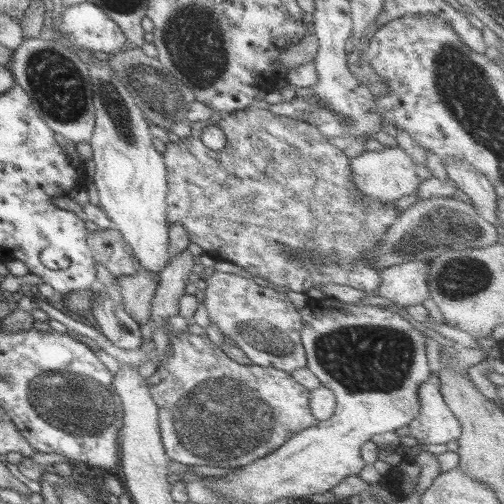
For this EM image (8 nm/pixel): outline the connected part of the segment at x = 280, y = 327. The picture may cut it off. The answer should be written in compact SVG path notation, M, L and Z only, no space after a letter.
M211 270L205 278L201 295L210 324L233 342L253 365L271 367L286 373L306 366L306 356L299 340L300 314L286 294L257 286L251 278Z

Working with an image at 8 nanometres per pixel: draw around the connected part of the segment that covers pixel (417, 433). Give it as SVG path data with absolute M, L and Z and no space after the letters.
M431 374L417 387L419 414L408 424L408 436L417 444L447 444L460 433L459 422L444 404L439 385L436 374Z

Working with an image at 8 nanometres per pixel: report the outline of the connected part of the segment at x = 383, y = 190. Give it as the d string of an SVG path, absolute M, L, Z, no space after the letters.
M386 147L381 151L363 150L361 155L349 158L350 182L357 192L376 202L395 202L401 196L413 194L430 172L425 164L414 163L399 147Z

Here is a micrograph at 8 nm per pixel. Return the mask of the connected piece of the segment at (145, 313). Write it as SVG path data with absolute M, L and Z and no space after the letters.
M139 268L137 274L119 277L119 279L115 279L115 281L119 288L119 294L121 295L121 303L118 304L119 307L125 311L127 315L131 316L131 319L133 319L138 326L145 324L150 318L150 303L157 288L158 274L149 275L149 272Z

